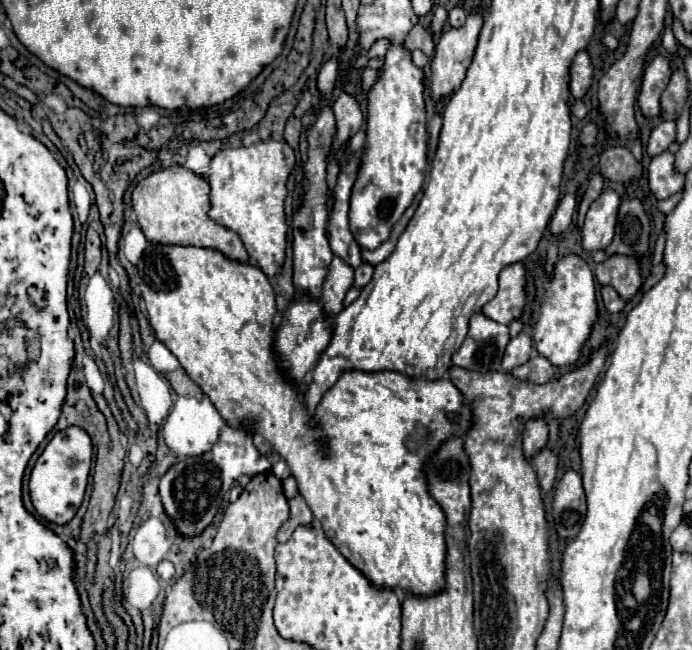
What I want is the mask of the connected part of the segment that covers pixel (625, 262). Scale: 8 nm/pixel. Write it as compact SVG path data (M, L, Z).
M612 255L608 257L608 261L598 263L594 273L600 285L612 285L626 303L636 297L642 285L640 267L634 257Z

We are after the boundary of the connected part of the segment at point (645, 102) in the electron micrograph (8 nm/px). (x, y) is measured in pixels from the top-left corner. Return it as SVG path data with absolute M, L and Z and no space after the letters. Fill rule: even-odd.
M656 57L644 71L644 81L640 86L638 105L646 117L658 117L662 113L660 95L670 79L670 61L664 57Z

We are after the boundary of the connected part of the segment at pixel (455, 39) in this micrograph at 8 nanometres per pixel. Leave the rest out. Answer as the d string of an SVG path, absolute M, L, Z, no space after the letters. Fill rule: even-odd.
M470 15L466 19L464 27L448 29L446 33L442 33L440 41L436 43L434 57L430 61L430 99L434 103L438 103L446 95L452 95L460 87L460 83L462 83L462 79L466 75L466 69L468 69L468 65L472 61L480 29L482 29L482 17L480 15Z

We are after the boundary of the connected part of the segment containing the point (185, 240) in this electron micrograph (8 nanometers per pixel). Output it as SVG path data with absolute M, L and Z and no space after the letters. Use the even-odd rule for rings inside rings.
M172 167L160 169L146 179L142 179L132 193L134 213L138 215L138 225L148 241L162 245L194 245L208 247L220 251L230 261L250 263L250 257L236 233L214 223L208 217L210 211L210 185L206 179L190 173L180 167L174 171Z

